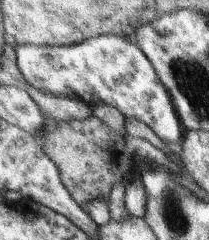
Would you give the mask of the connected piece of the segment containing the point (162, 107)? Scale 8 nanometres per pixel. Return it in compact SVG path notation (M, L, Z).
M100 35L65 47L16 46L16 64L34 88L57 97L80 99L89 107L102 101L115 106L123 116L134 116L149 126L163 142L183 144L187 130L181 125L174 102L156 71L138 45L116 35Z

